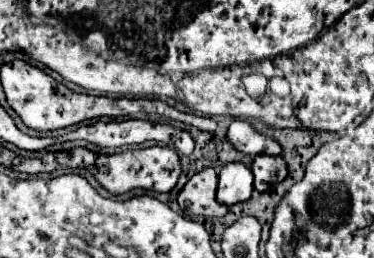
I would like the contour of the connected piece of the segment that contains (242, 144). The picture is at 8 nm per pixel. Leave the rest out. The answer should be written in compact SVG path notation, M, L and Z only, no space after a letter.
M232 121L230 127L228 127L228 141L234 145L236 151L244 153L244 155L250 155L250 157L256 157L256 155L280 155L282 149L280 145L266 137L266 135L260 135L256 133L246 121Z

